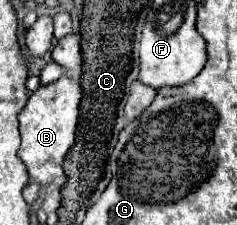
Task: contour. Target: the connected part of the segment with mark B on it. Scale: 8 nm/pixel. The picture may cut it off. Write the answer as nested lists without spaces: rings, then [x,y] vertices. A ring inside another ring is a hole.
[[[63,75],[55,83],[39,87],[35,93],[31,93],[25,109],[19,113],[21,147],[17,155],[27,165],[31,183],[39,183],[43,187],[49,185],[55,177],[63,177],[63,159],[75,141],[81,97],[81,85]]]

